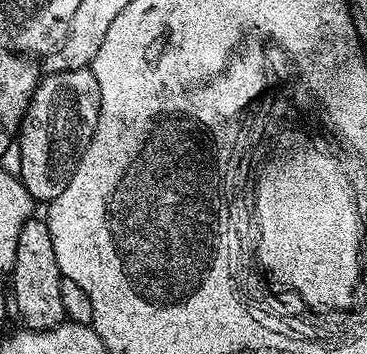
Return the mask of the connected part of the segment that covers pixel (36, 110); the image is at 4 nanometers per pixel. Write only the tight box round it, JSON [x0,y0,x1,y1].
[17,67,99,201]

